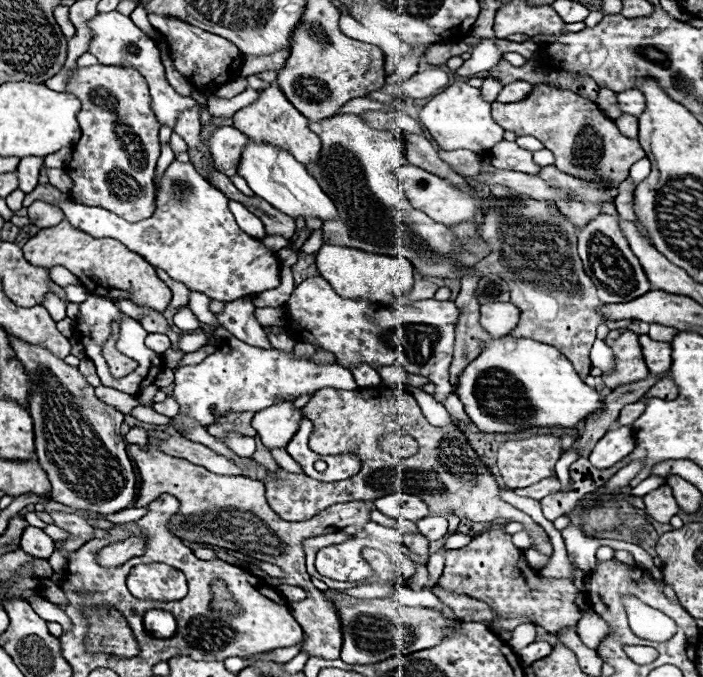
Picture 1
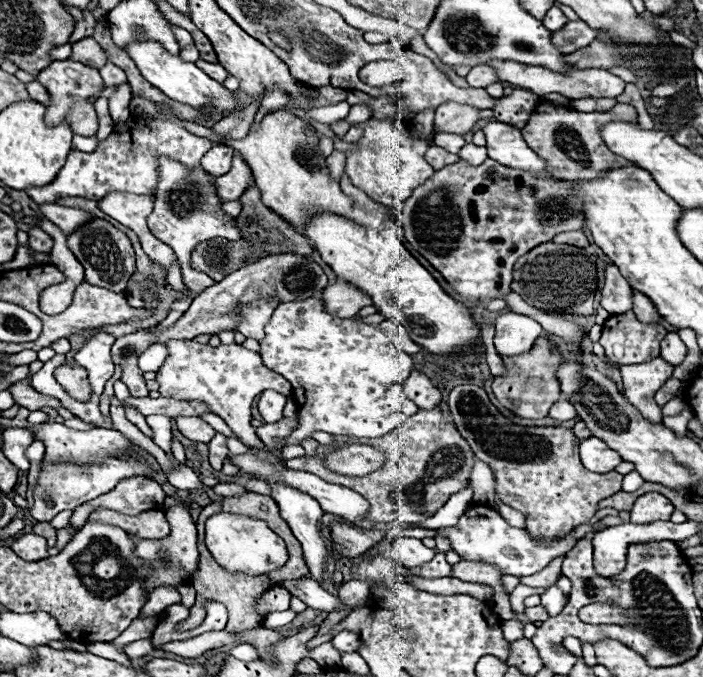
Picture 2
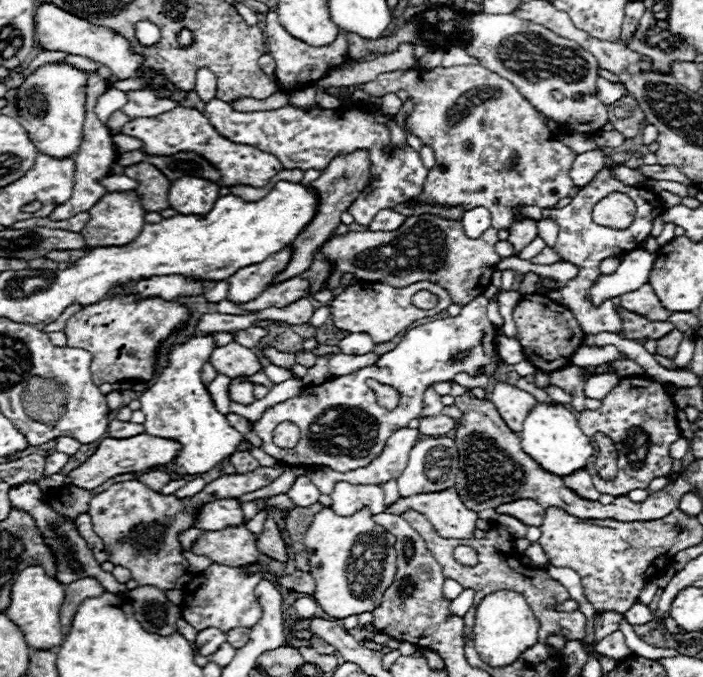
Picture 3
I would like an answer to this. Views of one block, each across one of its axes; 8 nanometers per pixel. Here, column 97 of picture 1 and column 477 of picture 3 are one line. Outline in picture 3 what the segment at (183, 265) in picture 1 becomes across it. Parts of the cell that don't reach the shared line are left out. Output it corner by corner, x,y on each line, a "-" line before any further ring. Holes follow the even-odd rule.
482,206
466,210
462,216
462,226
464,226
464,232
468,234
468,238
476,238
484,230
490,228
490,212

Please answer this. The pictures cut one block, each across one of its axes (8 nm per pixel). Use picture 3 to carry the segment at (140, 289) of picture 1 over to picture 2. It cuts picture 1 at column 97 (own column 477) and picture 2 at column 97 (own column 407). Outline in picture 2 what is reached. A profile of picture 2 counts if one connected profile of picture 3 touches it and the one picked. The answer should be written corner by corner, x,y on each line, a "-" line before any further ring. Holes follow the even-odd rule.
92,220
90,224
84,224
84,228
68,236
68,248
74,252
74,256
80,260
80,264
86,270
86,282
110,288
112,292
124,292
128,278
134,274
134,248
126,234
116,230
106,220

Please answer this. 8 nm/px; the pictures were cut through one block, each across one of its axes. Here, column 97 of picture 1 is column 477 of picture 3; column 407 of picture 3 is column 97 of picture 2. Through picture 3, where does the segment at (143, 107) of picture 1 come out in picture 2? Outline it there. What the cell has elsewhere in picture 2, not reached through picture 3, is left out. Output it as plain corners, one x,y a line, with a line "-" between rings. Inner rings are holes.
56,60
38,74
38,82
48,88
50,98
52,98
52,104
46,110
46,122
48,124
58,124
58,122
66,120
74,134
82,134
82,136
96,134
98,118
96,118
94,106
90,102
86,102
90,96
100,92
104,86
96,68
90,68
86,64
72,62
72,60

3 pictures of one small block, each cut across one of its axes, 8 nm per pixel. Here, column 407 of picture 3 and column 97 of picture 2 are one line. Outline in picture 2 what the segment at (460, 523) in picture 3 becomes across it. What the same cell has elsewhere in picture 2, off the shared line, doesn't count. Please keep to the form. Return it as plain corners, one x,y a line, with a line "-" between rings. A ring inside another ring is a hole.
132,476
132,478
120,480
110,492
82,504
74,510
70,526
58,530
56,548
62,550
72,540
70,528
72,526
82,528
82,524
88,520
88,516
96,510
116,510
122,514
136,516
136,514
146,512
146,510
156,510
164,502
164,498
166,498
166,494
162,492
160,484
150,480
150,478

